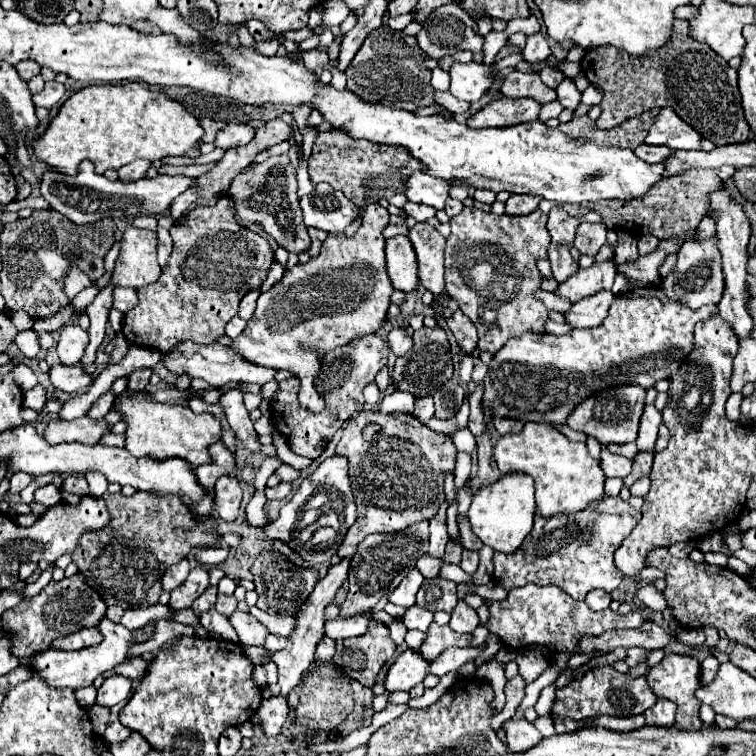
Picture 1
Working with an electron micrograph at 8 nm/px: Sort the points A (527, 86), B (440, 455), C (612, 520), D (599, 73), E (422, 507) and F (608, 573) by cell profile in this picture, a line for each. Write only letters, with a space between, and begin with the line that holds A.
A
B E
C F
D

